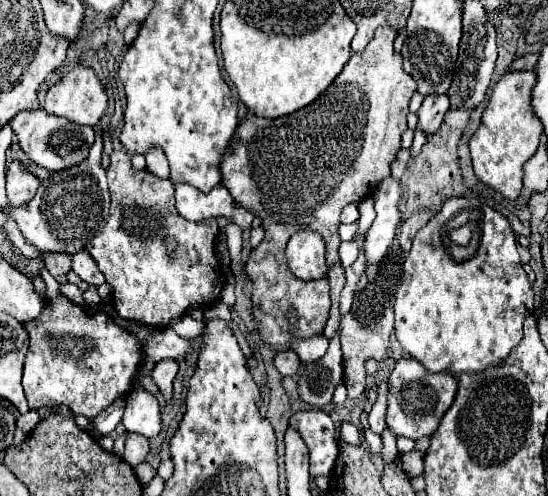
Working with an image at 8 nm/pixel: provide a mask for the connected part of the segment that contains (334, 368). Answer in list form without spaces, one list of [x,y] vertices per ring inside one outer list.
[[[340,327],[330,339],[330,347],[324,357],[308,363],[298,373],[298,395],[304,403],[320,409],[332,401],[336,385],[342,383],[342,351],[340,351]]]

